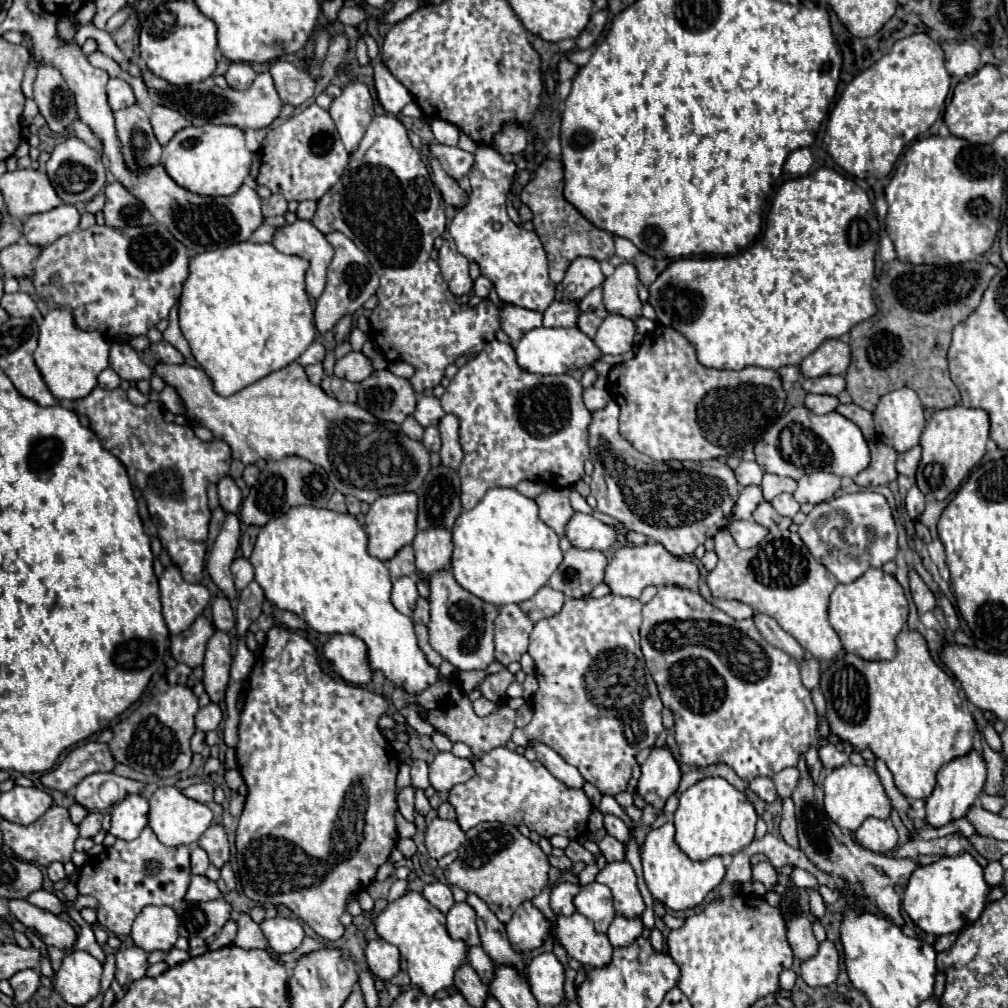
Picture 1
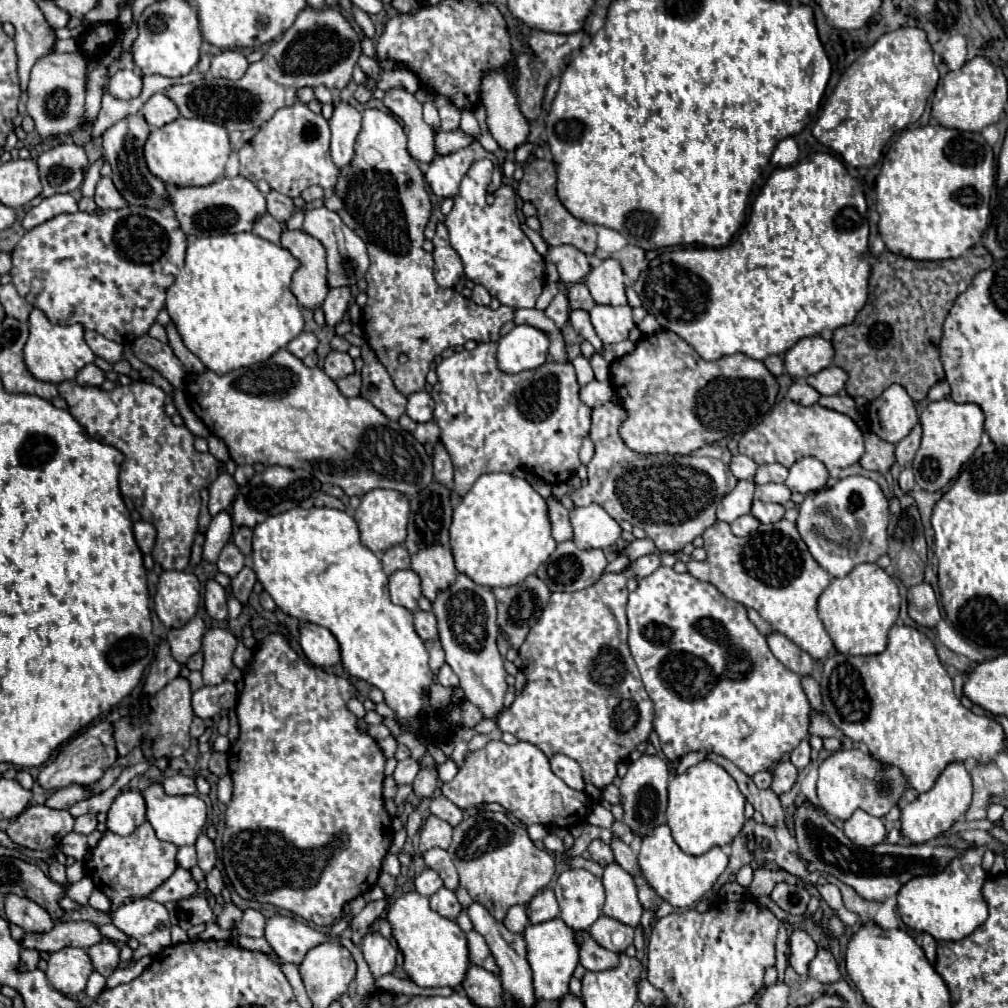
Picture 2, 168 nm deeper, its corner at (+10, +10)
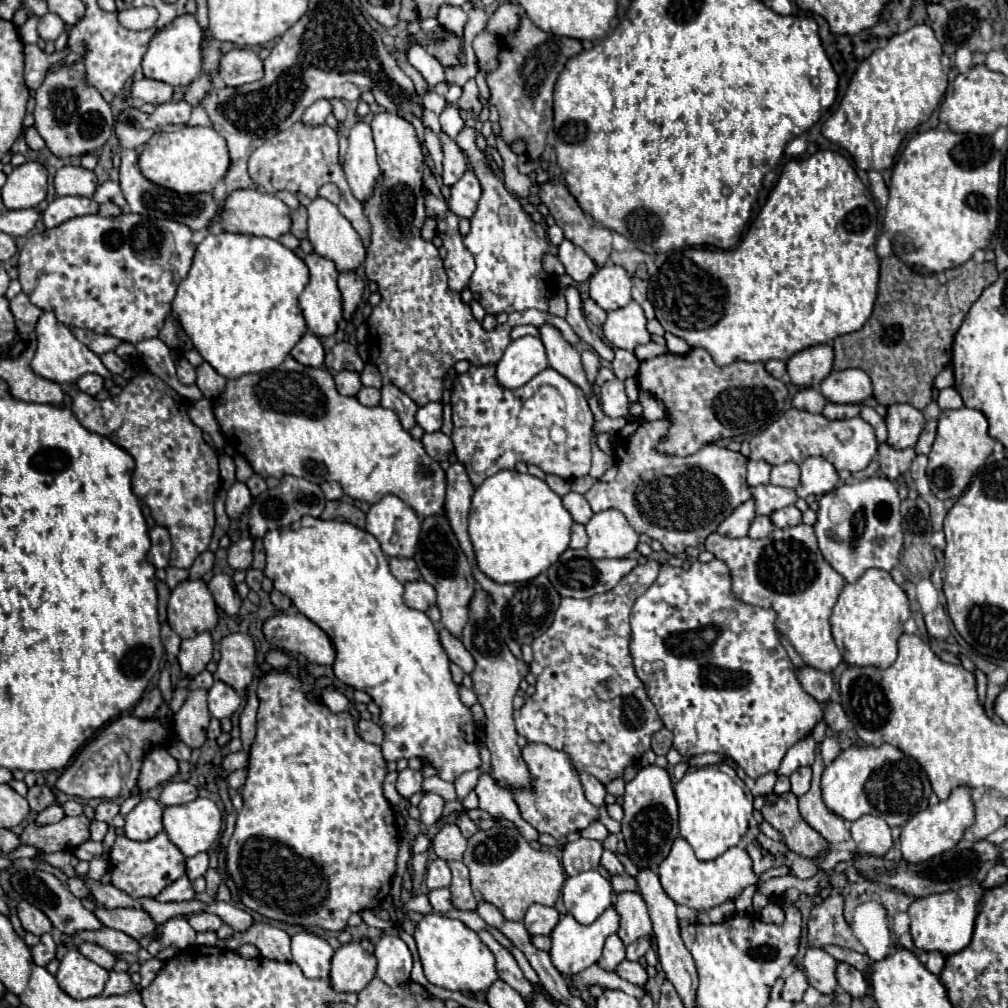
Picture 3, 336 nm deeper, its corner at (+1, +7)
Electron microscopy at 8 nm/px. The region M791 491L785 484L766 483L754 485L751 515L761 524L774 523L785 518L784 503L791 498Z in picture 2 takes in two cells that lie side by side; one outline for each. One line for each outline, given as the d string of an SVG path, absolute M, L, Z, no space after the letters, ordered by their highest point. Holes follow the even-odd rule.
M766 483L763 485L754 485L753 500L762 502L778 503L783 505L791 498L791 491L785 484Z
M753 500L751 515L754 515L761 524L769 524L785 518L786 511L784 506L778 503Z

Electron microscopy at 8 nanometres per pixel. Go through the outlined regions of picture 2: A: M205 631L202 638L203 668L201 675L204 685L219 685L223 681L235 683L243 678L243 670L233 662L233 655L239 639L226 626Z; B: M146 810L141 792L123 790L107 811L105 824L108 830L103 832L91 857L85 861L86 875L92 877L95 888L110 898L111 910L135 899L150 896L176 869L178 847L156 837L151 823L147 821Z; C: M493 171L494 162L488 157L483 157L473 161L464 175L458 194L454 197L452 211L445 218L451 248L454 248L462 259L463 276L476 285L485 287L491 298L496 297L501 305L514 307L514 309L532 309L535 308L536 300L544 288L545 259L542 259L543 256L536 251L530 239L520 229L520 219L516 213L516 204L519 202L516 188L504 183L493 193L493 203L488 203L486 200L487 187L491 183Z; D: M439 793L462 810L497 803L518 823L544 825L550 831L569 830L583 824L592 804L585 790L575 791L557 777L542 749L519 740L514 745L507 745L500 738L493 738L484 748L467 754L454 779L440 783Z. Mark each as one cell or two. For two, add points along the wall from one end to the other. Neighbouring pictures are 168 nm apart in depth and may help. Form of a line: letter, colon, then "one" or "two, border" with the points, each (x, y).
A: one
B: two, border (146, 820), (126, 835), (108, 830)
C: one
D: one

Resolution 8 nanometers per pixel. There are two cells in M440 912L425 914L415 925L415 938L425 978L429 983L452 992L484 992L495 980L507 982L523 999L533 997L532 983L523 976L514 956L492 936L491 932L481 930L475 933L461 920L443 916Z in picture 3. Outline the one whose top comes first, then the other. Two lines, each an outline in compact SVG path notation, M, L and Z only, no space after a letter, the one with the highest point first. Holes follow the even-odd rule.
M440 912L425 914L415 925L415 938L425 978L429 983L452 992L484 992L499 979L496 960L491 950L483 944L478 933L461 920L443 916Z
M488 929L481 930L478 935L483 944L486 944L494 954L499 979L507 982L513 990L523 996L523 999L529 1000L530 997L533 997L532 983L523 976L523 972L511 952L507 948L503 948Z

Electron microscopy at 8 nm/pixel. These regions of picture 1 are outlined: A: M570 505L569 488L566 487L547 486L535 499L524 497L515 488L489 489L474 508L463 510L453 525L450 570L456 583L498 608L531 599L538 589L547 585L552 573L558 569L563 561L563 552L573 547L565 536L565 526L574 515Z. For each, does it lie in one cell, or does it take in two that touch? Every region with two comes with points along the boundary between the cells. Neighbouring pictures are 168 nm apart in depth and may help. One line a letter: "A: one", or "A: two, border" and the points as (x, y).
A: two, border (535, 499), (538, 516), (557, 534), (558, 546), (562, 552)

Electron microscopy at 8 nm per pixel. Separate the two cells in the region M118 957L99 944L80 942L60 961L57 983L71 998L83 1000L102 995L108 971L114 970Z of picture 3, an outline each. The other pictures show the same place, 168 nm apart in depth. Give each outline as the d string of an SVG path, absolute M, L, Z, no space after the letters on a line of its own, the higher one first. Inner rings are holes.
M80 942L78 944L78 950L91 960L91 962L95 962L101 968L105 968L105 970L114 970L115 963L117 963L118 955L115 955L114 952L109 952L106 948L102 948L99 944L92 944L89 942Z
M74 946L60 961L56 980L71 998L83 1000L102 995L108 977L108 970L85 958Z

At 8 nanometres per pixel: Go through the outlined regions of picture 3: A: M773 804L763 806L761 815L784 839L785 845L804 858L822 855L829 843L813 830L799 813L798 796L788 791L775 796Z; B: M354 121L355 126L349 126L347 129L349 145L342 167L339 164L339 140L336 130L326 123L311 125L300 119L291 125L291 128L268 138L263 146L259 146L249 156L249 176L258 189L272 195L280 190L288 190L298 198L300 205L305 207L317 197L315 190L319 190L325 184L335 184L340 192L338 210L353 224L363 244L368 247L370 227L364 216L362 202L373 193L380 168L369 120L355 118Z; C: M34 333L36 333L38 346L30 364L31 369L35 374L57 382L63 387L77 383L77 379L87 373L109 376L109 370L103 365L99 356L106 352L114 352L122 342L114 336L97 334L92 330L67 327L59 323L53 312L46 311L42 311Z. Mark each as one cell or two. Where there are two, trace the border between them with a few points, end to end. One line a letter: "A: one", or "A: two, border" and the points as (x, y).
A: one
B: two, border (342, 167), (342, 172), (350, 190), (361, 203)
C: two, border (70, 327), (79, 340), (99, 355)

